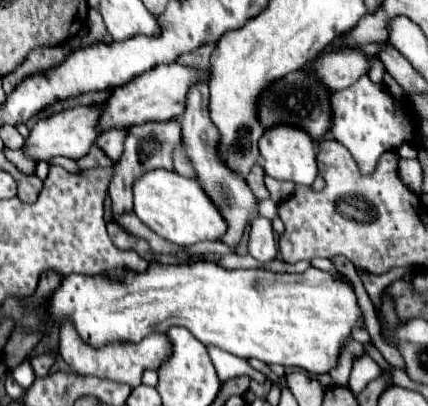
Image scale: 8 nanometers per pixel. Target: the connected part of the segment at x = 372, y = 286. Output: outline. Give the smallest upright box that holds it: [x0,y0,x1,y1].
[357,268,409,313]

